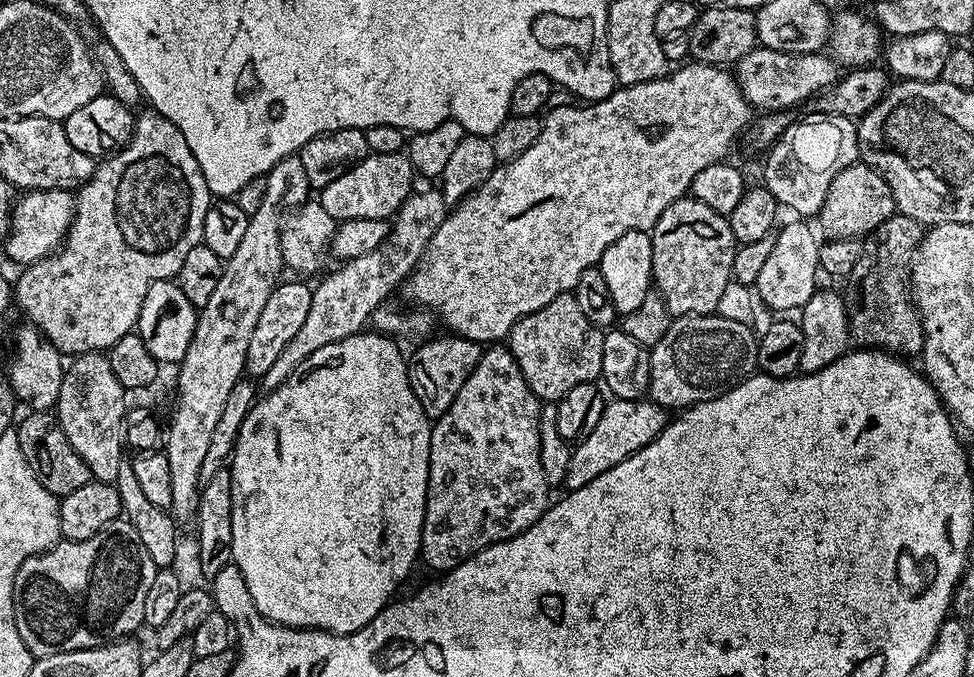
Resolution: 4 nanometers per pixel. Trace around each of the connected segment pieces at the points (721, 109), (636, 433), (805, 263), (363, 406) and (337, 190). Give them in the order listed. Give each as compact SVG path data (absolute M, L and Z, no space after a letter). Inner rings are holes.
M688 62L677 68L680 68L677 72L669 71L650 82L617 87L605 100L588 102L580 106L584 108L567 106L547 109L534 146L530 146L530 150L523 154L518 154L518 158L503 161L490 174L490 178L482 182L482 186L478 186L465 200L460 201L458 206L451 209L451 215L444 219L444 225L438 226L434 238L430 238L426 246L423 258L417 262L416 268L402 285L403 291L408 291L408 296L412 299L409 301L439 317L442 324L448 327L445 329L449 333L465 336L466 339L477 342L500 342L507 337L519 320L526 318L526 314L534 314L534 310L542 310L546 302L554 302L554 298L576 289L582 270L597 267L610 242L618 242L618 238L622 238L622 234L627 232L648 232L652 229L658 222L662 210L666 210L666 206L689 195L694 178L698 178L701 170L706 170L706 166L711 164L721 163L727 157L724 155L731 150L732 143L743 132L745 135L754 116L753 109L736 85L736 77L731 71L714 64L699 62Z
M609 399L602 410L602 418L598 418L594 430L590 430L590 434L586 434L584 439L572 448L570 466L563 487L571 490L594 482L598 474L606 474L606 470L618 466L618 462L630 458L638 450L645 448L663 430L669 419L669 413L651 399Z
M800 218L793 219L793 221L793 224L786 225L784 229L781 227L775 233L774 250L770 250L770 255L767 256L766 263L763 264L762 271L758 273L754 285L754 292L759 303L761 305L764 303L768 308L773 308L776 311L773 313L776 314L795 313L803 308L806 302L810 302L810 298L818 290L816 276L821 275L821 241L816 240L817 233L814 228L814 233L812 233L812 228L808 225L811 223Z
M375 330L357 332L355 336L342 338L342 342L330 342L330 346L314 350L302 366L292 371L285 384L261 395L241 424L230 459L234 522L232 563L238 566L242 578L246 578L246 590L250 590L250 598L254 598L254 606L258 606L260 615L273 624L281 624L284 628L314 628L317 632L333 632L339 636L362 630L362 626L388 607L397 595L395 592L400 583L411 574L416 560L418 564L426 510L432 424L414 394L408 377L408 360L400 353L399 346L395 339L381 336Z
M373 152L352 167L348 167L340 177L334 178L327 186L319 189L318 203L330 218L337 222L354 218L388 220L395 217L399 208L412 195L414 173L412 163L404 152L378 154Z

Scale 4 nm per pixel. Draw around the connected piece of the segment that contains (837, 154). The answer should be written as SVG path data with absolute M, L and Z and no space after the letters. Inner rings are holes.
M812 118L789 123L788 129L772 145L764 164L763 187L774 194L777 205L796 212L797 217L812 218L826 202L826 190L846 166L861 159L856 124L843 118Z

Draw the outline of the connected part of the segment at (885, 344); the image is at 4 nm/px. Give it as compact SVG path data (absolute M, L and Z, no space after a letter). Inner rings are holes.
M897 214L863 237L862 254L846 278L848 329L861 349L890 352L901 358L919 357L923 353L924 327L920 311L912 302L909 280L912 258L925 231L925 225L914 218Z

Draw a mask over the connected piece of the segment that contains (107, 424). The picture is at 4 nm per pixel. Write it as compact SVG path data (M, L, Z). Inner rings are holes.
M103 351L81 352L65 367L62 378L62 390L58 390L58 402L54 407L54 415L60 421L62 430L74 446L78 458L86 462L93 480L100 480L103 484L114 484L118 478L118 466L126 460L126 445L122 435L122 425L126 420L126 403L124 404L126 389L114 378L114 370L110 370L110 362Z

